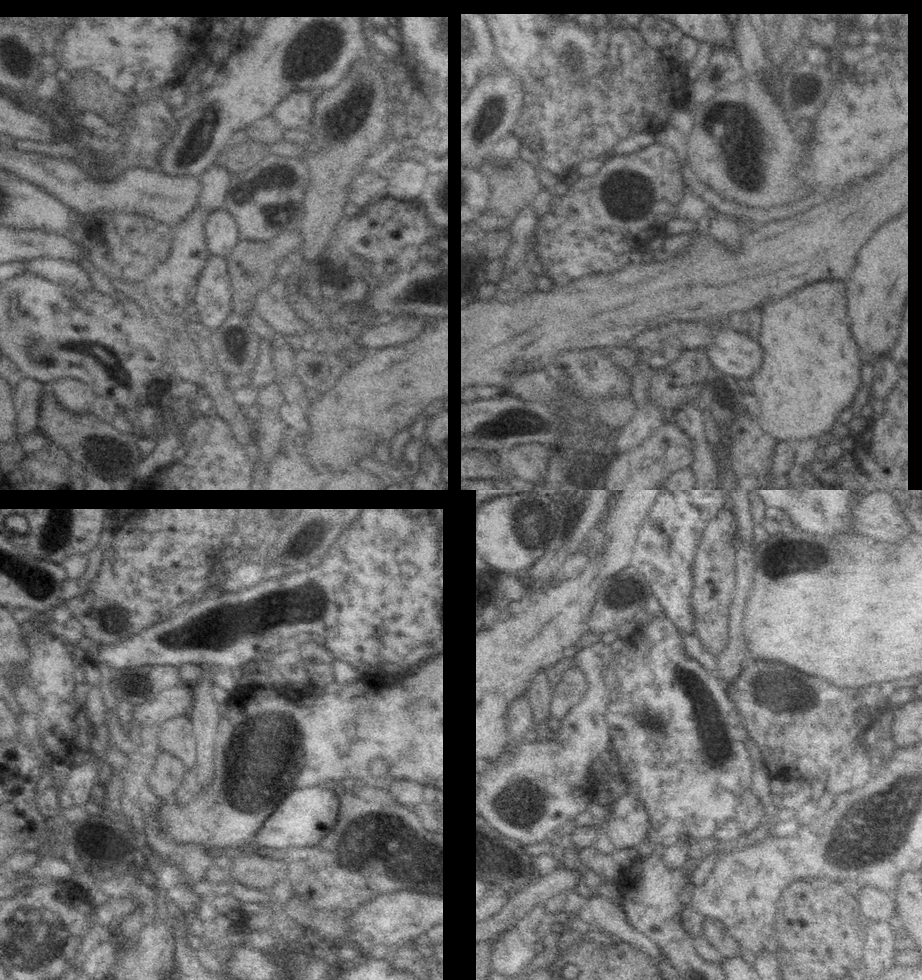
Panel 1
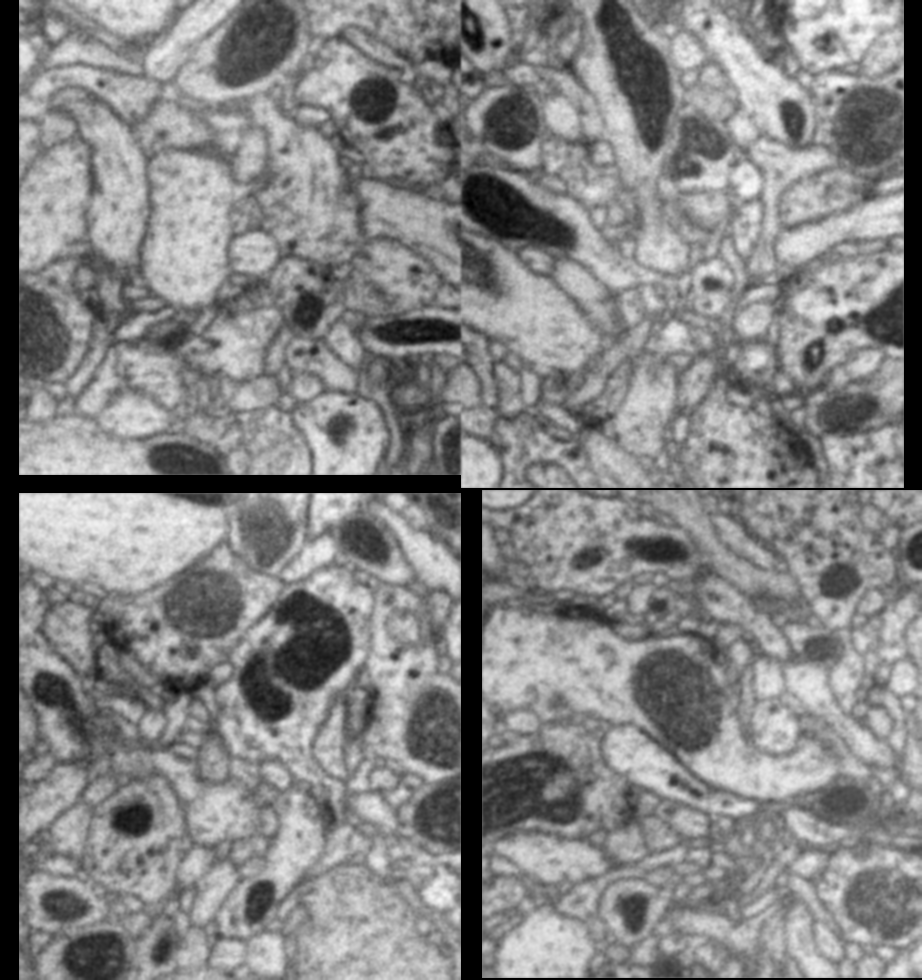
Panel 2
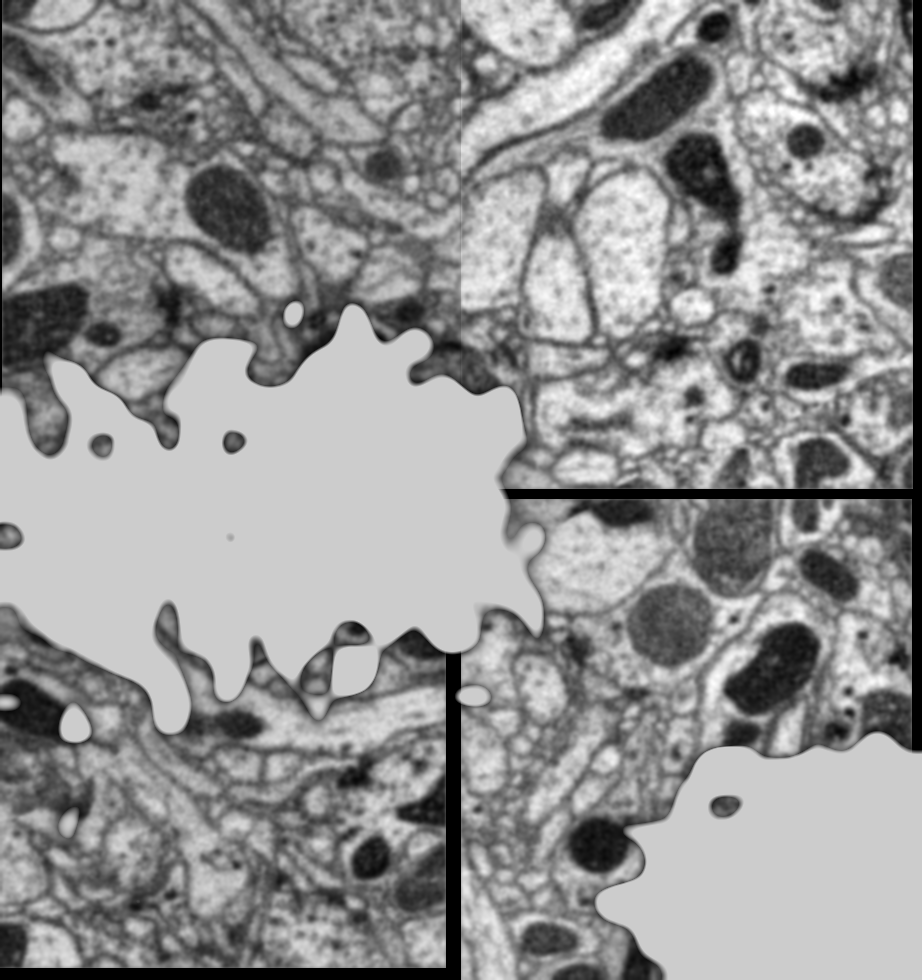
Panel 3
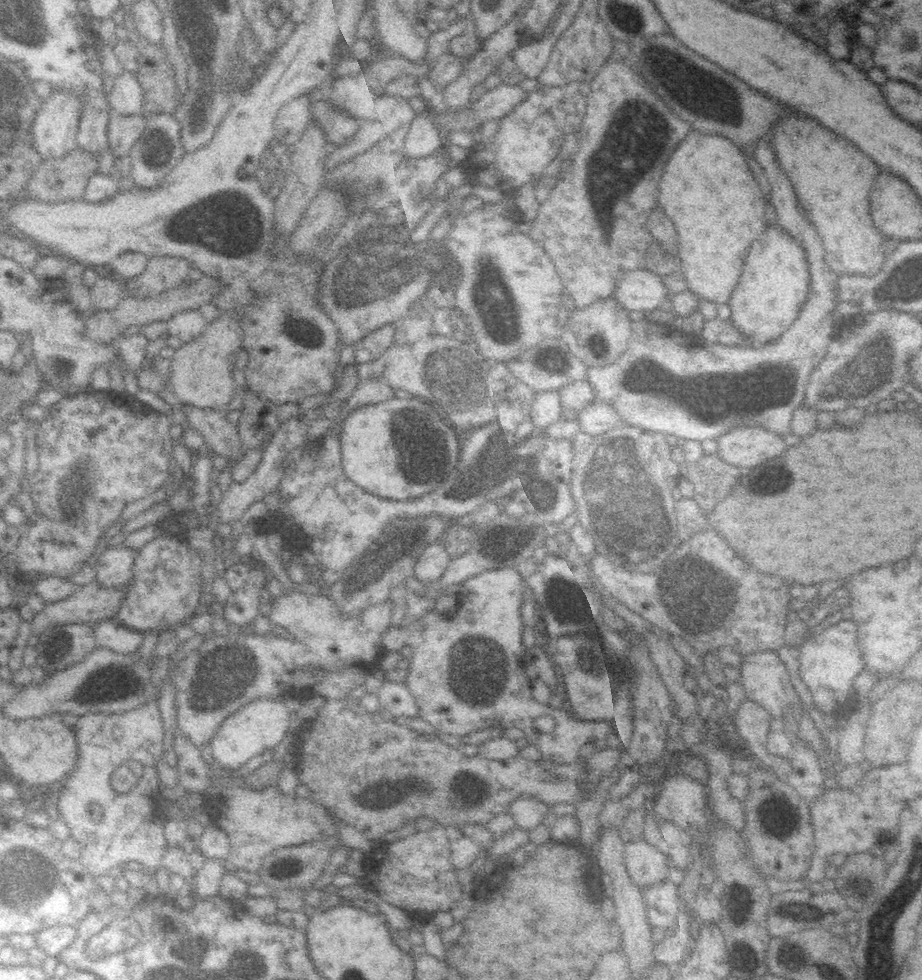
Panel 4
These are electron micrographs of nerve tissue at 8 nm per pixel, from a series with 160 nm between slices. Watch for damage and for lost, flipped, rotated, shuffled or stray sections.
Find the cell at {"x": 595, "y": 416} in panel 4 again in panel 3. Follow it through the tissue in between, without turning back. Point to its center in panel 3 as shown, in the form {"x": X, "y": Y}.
{"x": 726, "y": 435}

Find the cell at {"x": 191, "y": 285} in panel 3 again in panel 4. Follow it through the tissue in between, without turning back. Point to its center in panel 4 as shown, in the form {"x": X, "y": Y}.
{"x": 257, "y": 728}

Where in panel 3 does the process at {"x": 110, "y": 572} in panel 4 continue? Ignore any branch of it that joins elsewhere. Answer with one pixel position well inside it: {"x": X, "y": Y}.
{"x": 313, "y": 72}

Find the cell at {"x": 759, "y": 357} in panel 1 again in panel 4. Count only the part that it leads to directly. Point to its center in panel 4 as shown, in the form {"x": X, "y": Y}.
{"x": 640, "y": 290}

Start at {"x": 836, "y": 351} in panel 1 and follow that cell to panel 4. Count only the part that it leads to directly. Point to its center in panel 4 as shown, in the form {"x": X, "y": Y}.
{"x": 707, "y": 192}

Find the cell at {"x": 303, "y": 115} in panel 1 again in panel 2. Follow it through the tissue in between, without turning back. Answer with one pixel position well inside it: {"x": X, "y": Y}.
{"x": 686, "y": 50}

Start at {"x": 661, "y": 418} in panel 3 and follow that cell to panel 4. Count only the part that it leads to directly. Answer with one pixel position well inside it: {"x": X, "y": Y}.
{"x": 660, "y": 384}

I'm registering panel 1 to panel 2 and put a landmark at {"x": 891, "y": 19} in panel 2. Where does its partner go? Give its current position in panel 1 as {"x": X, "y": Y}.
{"x": 83, "y": 49}

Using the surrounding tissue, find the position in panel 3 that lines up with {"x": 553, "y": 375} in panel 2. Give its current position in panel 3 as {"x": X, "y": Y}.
{"x": 116, "y": 868}

